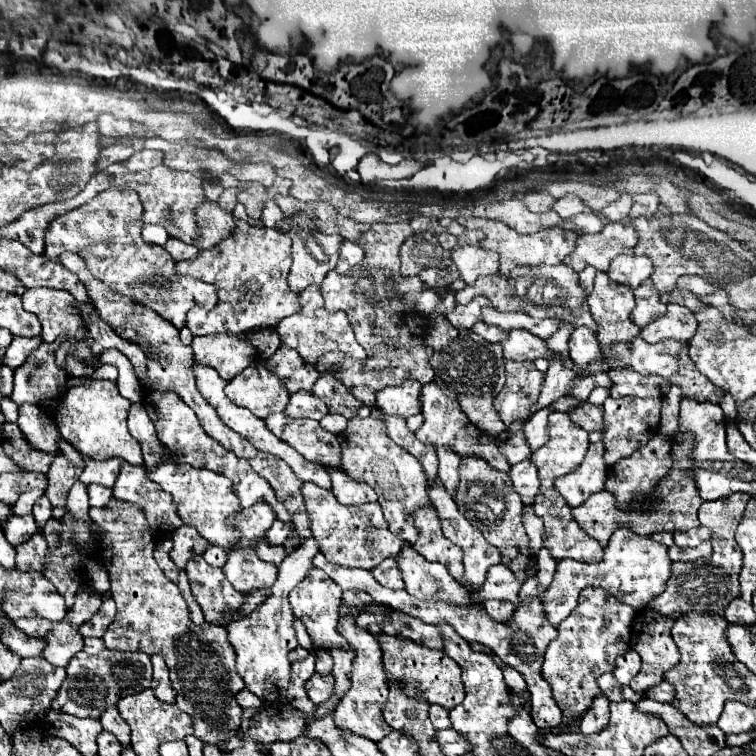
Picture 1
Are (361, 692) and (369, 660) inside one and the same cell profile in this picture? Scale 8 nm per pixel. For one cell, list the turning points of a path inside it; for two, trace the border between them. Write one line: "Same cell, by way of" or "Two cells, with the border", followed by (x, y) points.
Same cell, by way of (365, 676)

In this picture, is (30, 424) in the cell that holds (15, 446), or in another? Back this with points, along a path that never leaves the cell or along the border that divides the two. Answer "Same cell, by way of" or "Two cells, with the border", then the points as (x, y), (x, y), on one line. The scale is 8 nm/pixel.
Two cells, with the border (16, 423), (20, 427), (21, 433), (25, 436), (25, 441), (28, 441), (29, 445), (33, 446), (33, 449), (41, 450), (41, 453), (44, 453)

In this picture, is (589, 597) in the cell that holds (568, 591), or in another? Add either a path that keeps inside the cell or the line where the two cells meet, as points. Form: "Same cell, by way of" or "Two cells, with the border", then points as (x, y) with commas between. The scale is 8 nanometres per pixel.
Two cells, with the border (557, 629), (562, 620), (565, 620), (574, 611), (580, 592), (588, 586), (604, 588), (616, 600), (628, 604), (628, 606), (633, 606), (637, 611)

